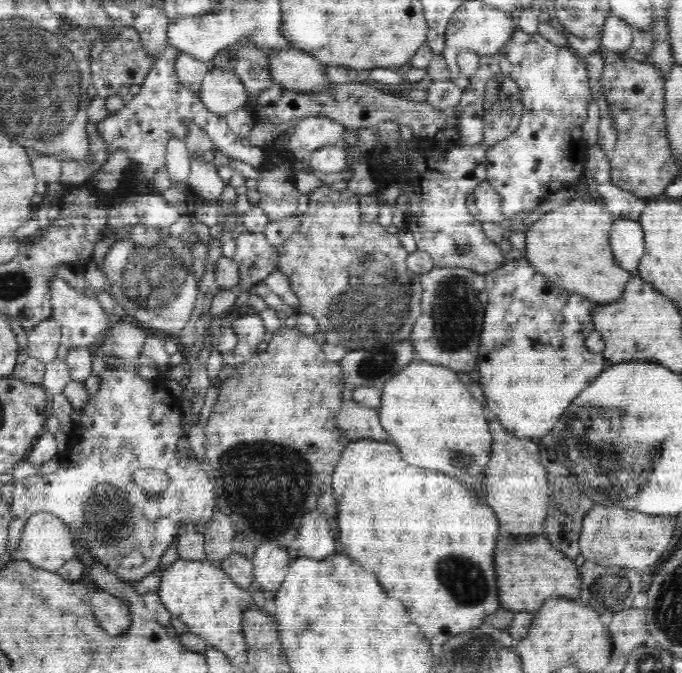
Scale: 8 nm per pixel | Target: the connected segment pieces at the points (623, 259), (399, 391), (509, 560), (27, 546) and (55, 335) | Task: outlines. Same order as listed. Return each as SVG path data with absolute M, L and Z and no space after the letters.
M615 219L611 226L610 246L614 258L623 270L636 274L640 260L645 254L644 231L639 221Z
M414 360L381 391L379 421L400 448L402 458L412 466L444 472L478 490L493 442L482 406L470 396L458 374L446 366Z
M510 536L510 538L502 538L496 544L496 574L498 574L498 588L500 588L500 602L504 609L511 610L512 612L526 612L536 613L540 610L540 606L554 596L564 596L570 600L579 598L580 588L582 588L582 577L580 576L579 566L574 563L573 559L568 560L560 550L552 547L552 543L548 541L546 536L528 536L522 538L520 536Z
M36 512L23 529L19 552L36 568L56 573L74 557L75 546L64 521L49 512Z
M54 316L40 322L26 333L28 340L26 351L29 356L45 364L57 358L58 347L61 345L61 328Z

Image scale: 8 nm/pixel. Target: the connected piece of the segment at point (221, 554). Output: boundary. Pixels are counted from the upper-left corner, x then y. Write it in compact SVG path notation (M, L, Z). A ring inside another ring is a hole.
M219 508L208 522L208 530L203 532L206 558L219 564L233 552L232 542L237 538L234 524Z

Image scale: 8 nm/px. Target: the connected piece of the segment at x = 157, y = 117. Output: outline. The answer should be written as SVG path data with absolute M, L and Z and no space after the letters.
M168 46L166 52L160 54L154 66L148 70L148 76L142 82L140 92L129 97L122 110L116 114L109 114L97 124L100 140L104 142L110 156L116 150L124 150L130 160L126 174L131 171L139 180L142 178L153 180L156 170L166 165L166 144L170 136L185 141L188 128L195 124L210 137L214 146L224 156L240 160L257 169L264 166L266 153L262 151L262 148L245 143L232 133L225 117L210 112L197 93L187 92L187 88L179 81L175 69L178 54L180 54L178 49Z

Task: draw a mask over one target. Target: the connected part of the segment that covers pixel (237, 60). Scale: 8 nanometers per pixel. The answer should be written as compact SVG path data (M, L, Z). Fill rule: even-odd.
M250 39L228 46L212 59L215 68L230 70L238 75L248 93L250 110L258 93L275 84L268 68L268 49L259 48Z

